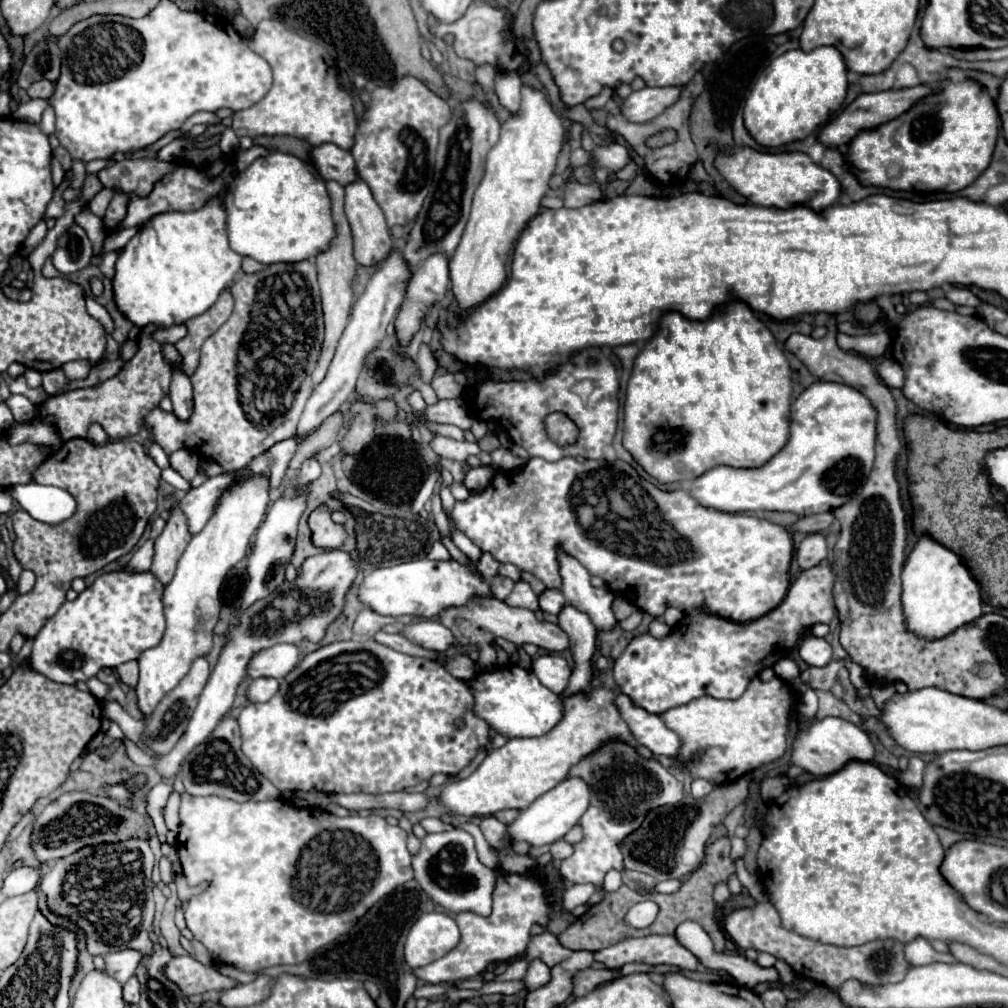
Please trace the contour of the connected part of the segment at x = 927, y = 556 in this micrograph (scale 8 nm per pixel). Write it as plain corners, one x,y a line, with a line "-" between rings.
922,536
902,570
902,606
908,630
918,638
944,638
952,630
980,618
980,604
980,586
962,560
930,536

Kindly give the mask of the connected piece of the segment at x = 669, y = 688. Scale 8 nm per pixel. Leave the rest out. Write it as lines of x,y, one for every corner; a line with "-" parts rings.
824,560
818,566
802,572
796,578
796,582
790,586
786,598
774,610
760,616
758,620
752,620
748,624
738,624
738,622
702,614
696,610
692,614
686,614
684,620
672,628
672,634
662,640
658,640
650,634
636,636
628,644
628,648
622,652
622,656
614,662
614,682
620,686
620,690
624,694
628,694
634,700
634,704
642,706
644,710
648,710
652,714
662,714
668,708
688,704
690,700
700,698
700,696
714,696
714,698
728,698
728,700
740,698
740,694
746,690
748,682
764,666
776,664
784,656
784,648
786,648
786,652
790,652
798,644
798,640
806,628
810,628
818,622
828,624
834,618
836,606
834,606
832,582
834,582
832,568

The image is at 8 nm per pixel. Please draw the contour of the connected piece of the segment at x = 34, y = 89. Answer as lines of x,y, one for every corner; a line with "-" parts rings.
48,80
34,82
34,84
28,88
28,96
30,96
30,98
50,98
52,92
54,92
54,84
48,82

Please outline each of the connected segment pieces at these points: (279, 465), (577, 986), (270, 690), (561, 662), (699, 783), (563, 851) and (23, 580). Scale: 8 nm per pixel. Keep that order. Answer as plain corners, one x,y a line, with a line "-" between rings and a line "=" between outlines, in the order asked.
294,438
276,444
268,452
260,454
258,458
254,458
250,462
250,470
252,472
264,472
264,474
268,474
270,476
270,488
280,486
280,482
284,478
284,472
288,468
288,462
292,460
292,456
296,452
296,446
298,444
296,444
=
580,970
580,974
576,974
574,978
574,996
580,998
580,996
586,996
588,992
592,992
596,986
604,984
604,982
610,982
614,978
620,978
620,970
=
258,678
258,680
252,680
246,696
250,702
266,702
268,698
272,698
276,694
278,686
280,684
276,678
=
544,654
532,664
534,674
540,678
544,686
548,686
554,694
560,694
570,678
570,666
568,662
558,654
=
694,780
692,782
692,796
694,798
704,798
706,794
712,792
712,788
714,788
714,784
708,782
708,780
=
558,840
558,842
554,842
552,846
550,846
550,854
552,854
552,858
554,860
564,860
564,858
568,858
570,854
572,854
572,844
568,844
568,842
564,842
564,840
=
24,570
20,574
20,580
18,580
18,594
26,594
30,592
34,586
34,574
30,570

